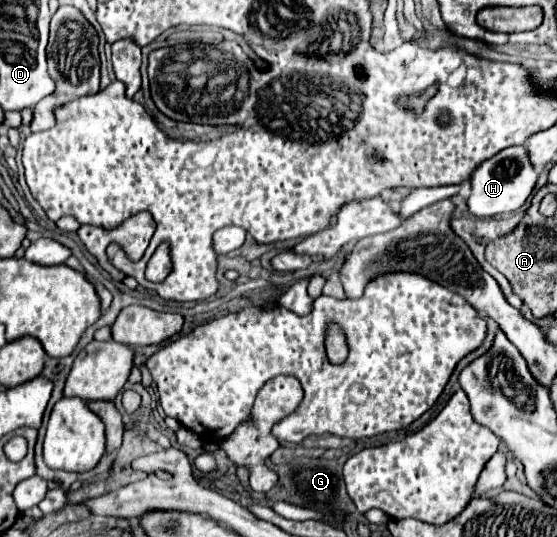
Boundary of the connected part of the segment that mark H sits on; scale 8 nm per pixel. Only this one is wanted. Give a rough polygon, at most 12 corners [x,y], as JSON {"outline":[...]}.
{"outline":[[524,146],[506,148],[472,174],[468,210],[510,214],[538,172]]}

